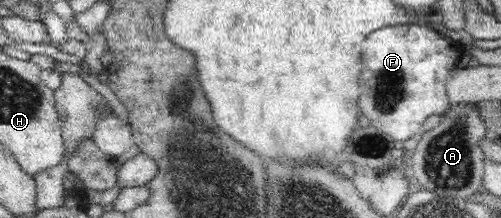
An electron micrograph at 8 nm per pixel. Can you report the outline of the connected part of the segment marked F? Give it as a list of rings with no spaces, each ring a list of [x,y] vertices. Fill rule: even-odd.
[[[402,23],[395,26],[387,26],[381,30],[375,30],[369,34],[363,42],[360,50],[360,60],[363,62],[363,72],[361,72],[361,100],[359,108],[363,116],[370,120],[370,124],[384,133],[392,136],[396,141],[405,142],[418,132],[424,131],[423,124],[430,116],[443,116],[450,108],[450,99],[447,98],[445,82],[447,77],[456,67],[456,59],[461,58],[461,50],[456,46],[456,41],[451,38],[443,38],[431,28],[417,26],[417,24]]]

